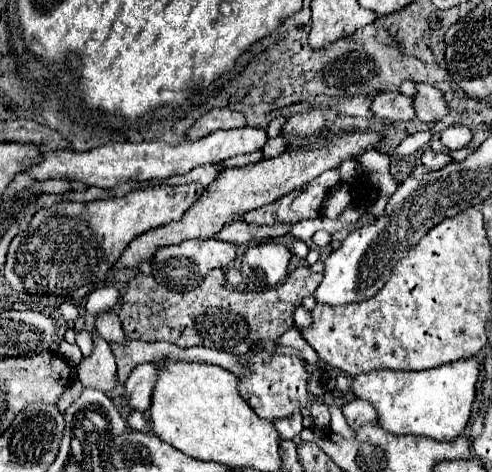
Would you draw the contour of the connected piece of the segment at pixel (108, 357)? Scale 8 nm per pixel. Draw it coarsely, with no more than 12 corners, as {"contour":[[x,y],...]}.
{"contour":[[104,338],[78,366],[84,386],[116,388],[116,360]]}

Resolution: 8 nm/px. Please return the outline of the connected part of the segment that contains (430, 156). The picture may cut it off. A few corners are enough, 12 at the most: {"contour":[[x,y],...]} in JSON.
{"contour":[[422,152],[422,164],[440,170],[450,162],[446,152]]}

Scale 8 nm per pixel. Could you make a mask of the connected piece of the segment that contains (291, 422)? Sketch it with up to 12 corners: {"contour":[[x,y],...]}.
{"contour":[[302,416],[276,420],[282,440],[294,440],[302,432]]}

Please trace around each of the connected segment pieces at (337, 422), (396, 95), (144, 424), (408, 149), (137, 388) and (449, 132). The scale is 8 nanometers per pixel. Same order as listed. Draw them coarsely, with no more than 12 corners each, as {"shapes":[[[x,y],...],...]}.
{"shapes":[[[330,406],[332,430],[352,438],[352,428],[346,424],[338,406]],[[400,92],[378,94],[370,110],[392,122],[416,118],[412,98]],[[130,412],[126,426],[130,430],[146,430],[148,418],[144,412]],[[414,132],[396,148],[404,158],[428,146],[432,132]],[[138,364],[124,382],[132,410],[148,410],[156,366]],[[450,126],[440,134],[444,148],[458,150],[470,144],[466,126]]]}

